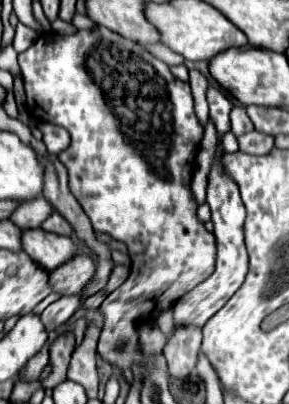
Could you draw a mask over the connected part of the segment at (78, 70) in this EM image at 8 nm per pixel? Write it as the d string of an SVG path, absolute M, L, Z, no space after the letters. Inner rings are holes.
M103 26L79 30L73 36L43 32L35 44L21 54L21 72L25 78L27 112L37 120L55 122L71 136L71 144L59 154L59 160L69 172L71 194L83 206L97 232L127 246L131 258L129 278L99 306L105 324L97 354L115 366L131 386L131 368L145 364L139 344L139 326L173 308L181 296L207 280L215 268L215 236L209 234L197 218L197 202L189 186L193 160L203 140L203 126L195 116L191 88L187 82L177 80L165 62L151 56L137 42L125 40ZM121 342L125 342L125 350L117 350Z

